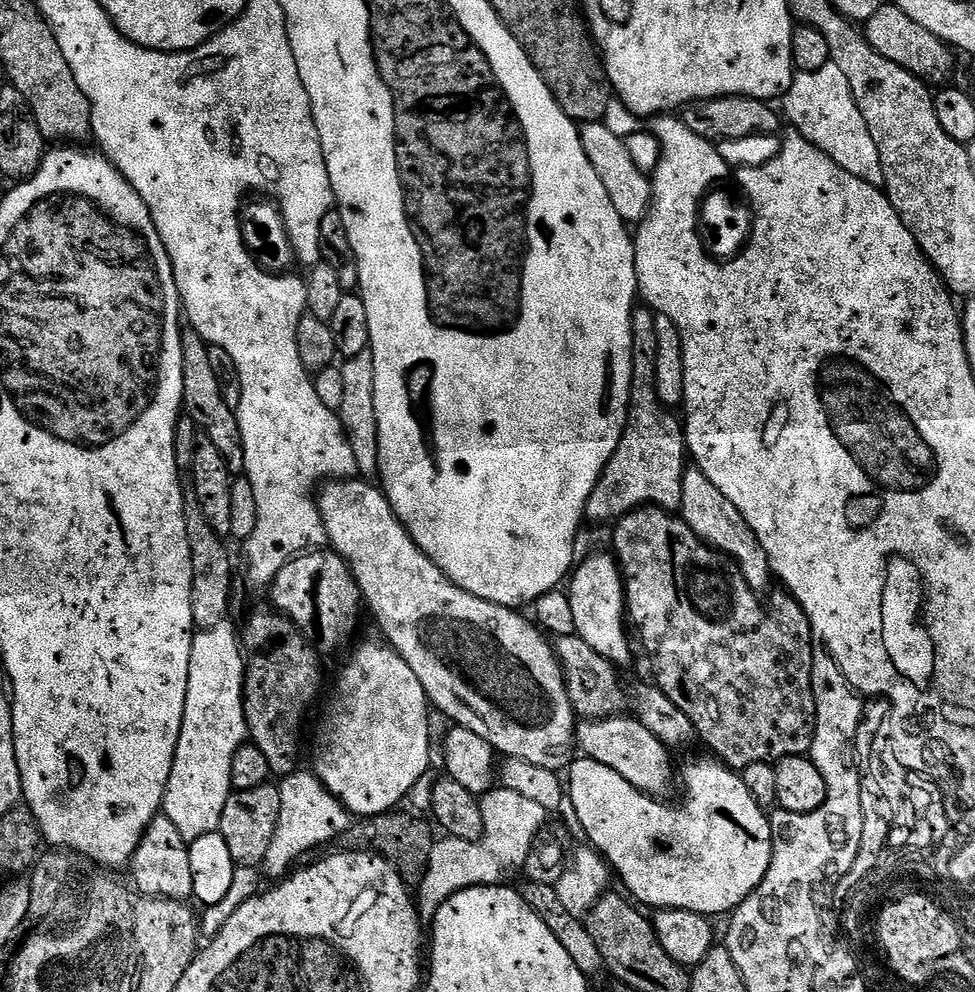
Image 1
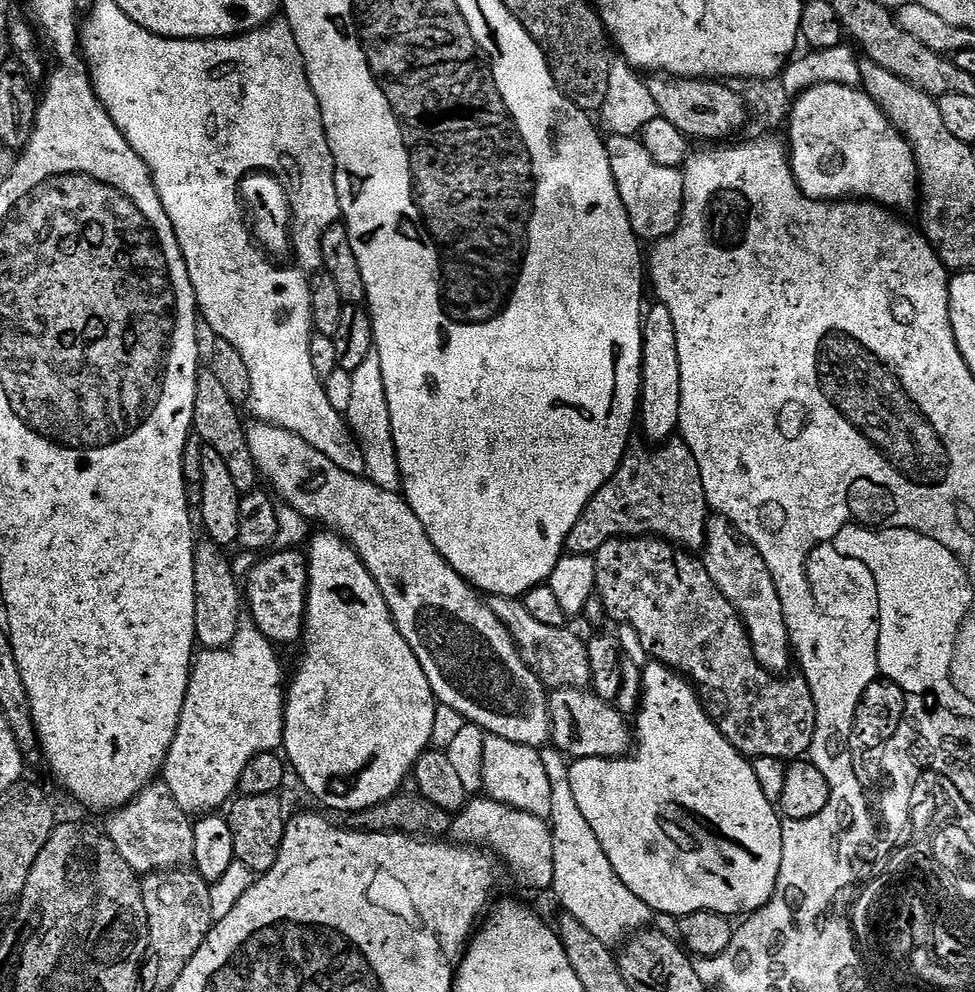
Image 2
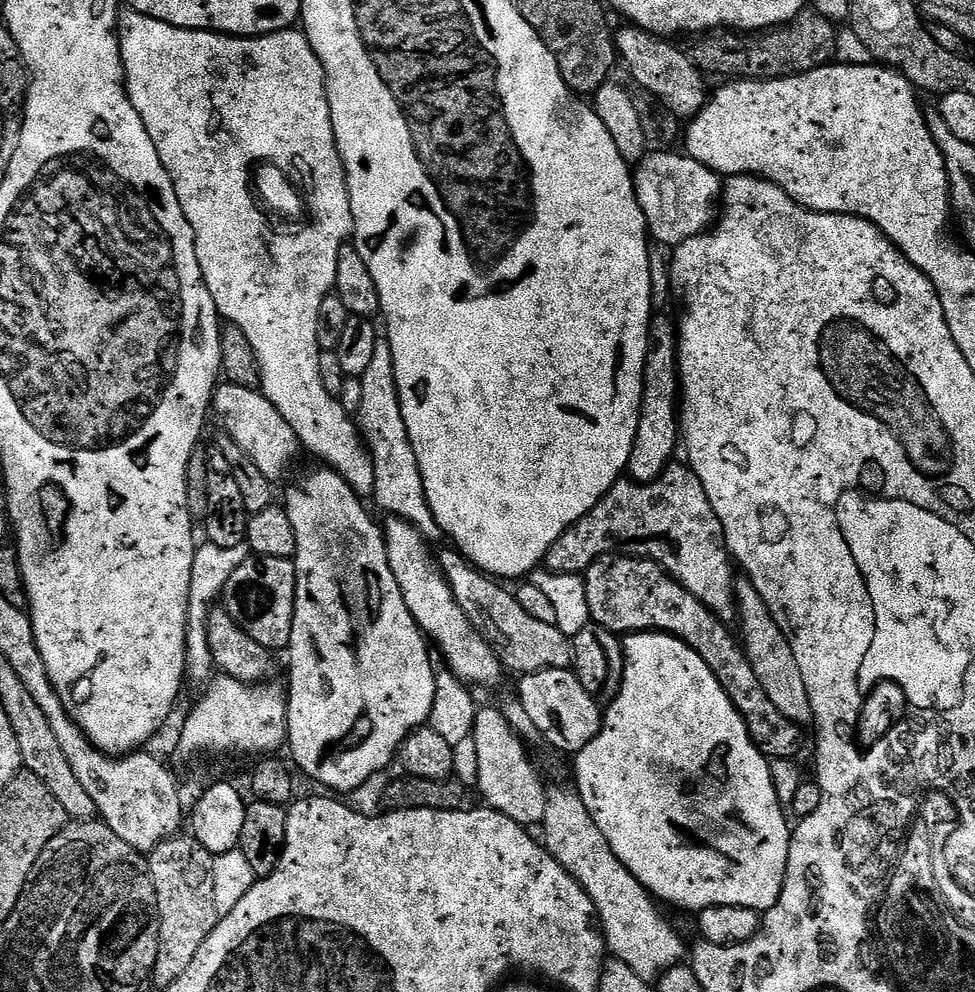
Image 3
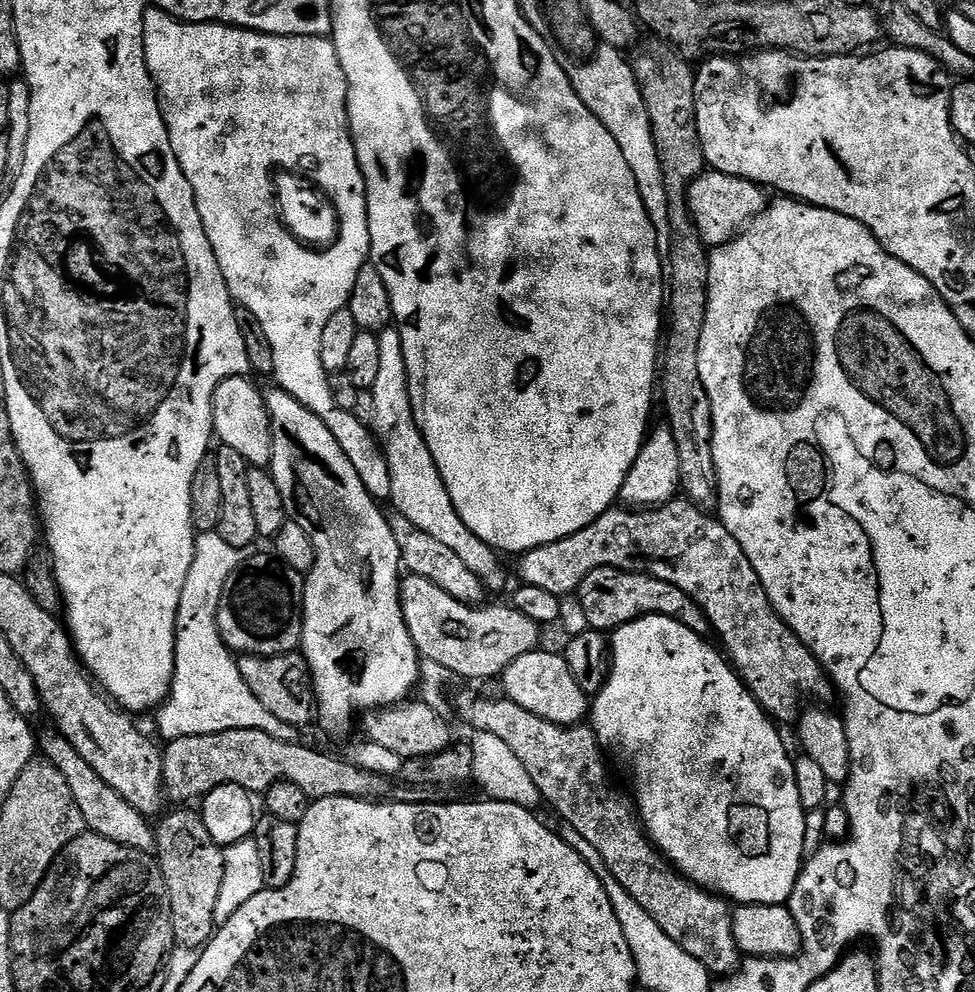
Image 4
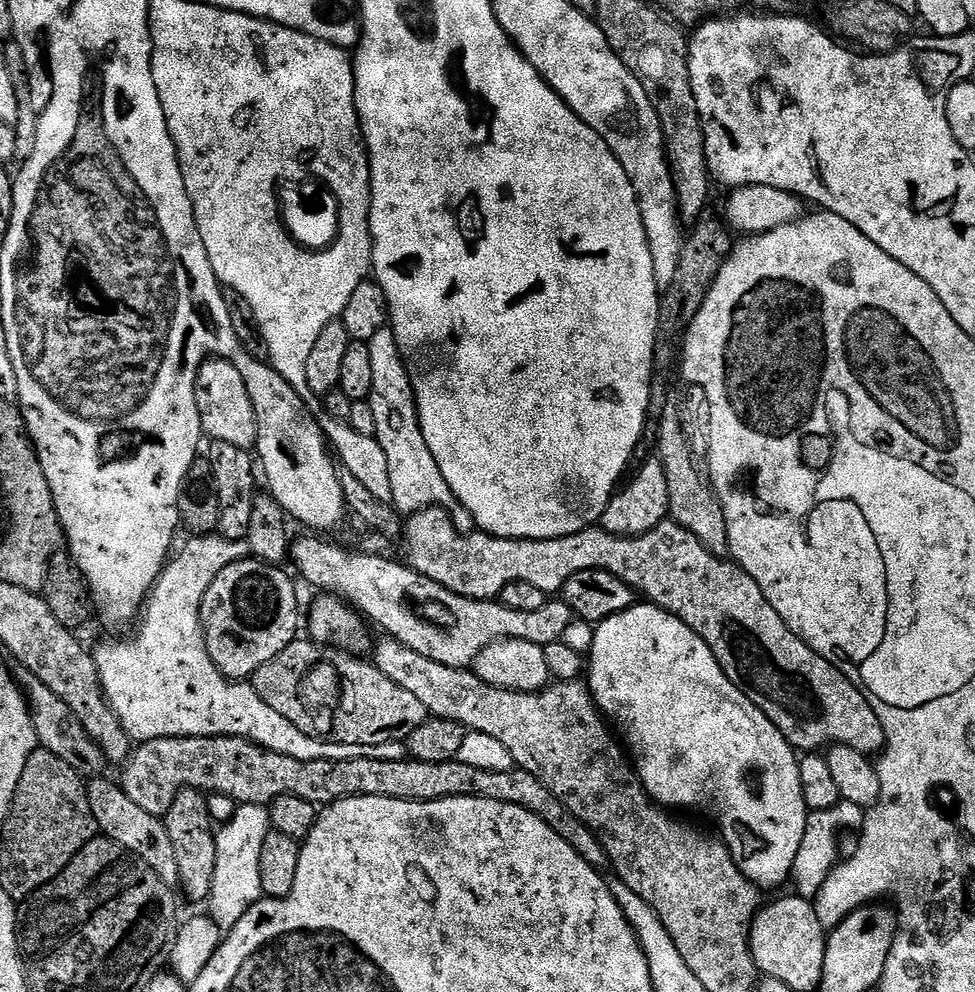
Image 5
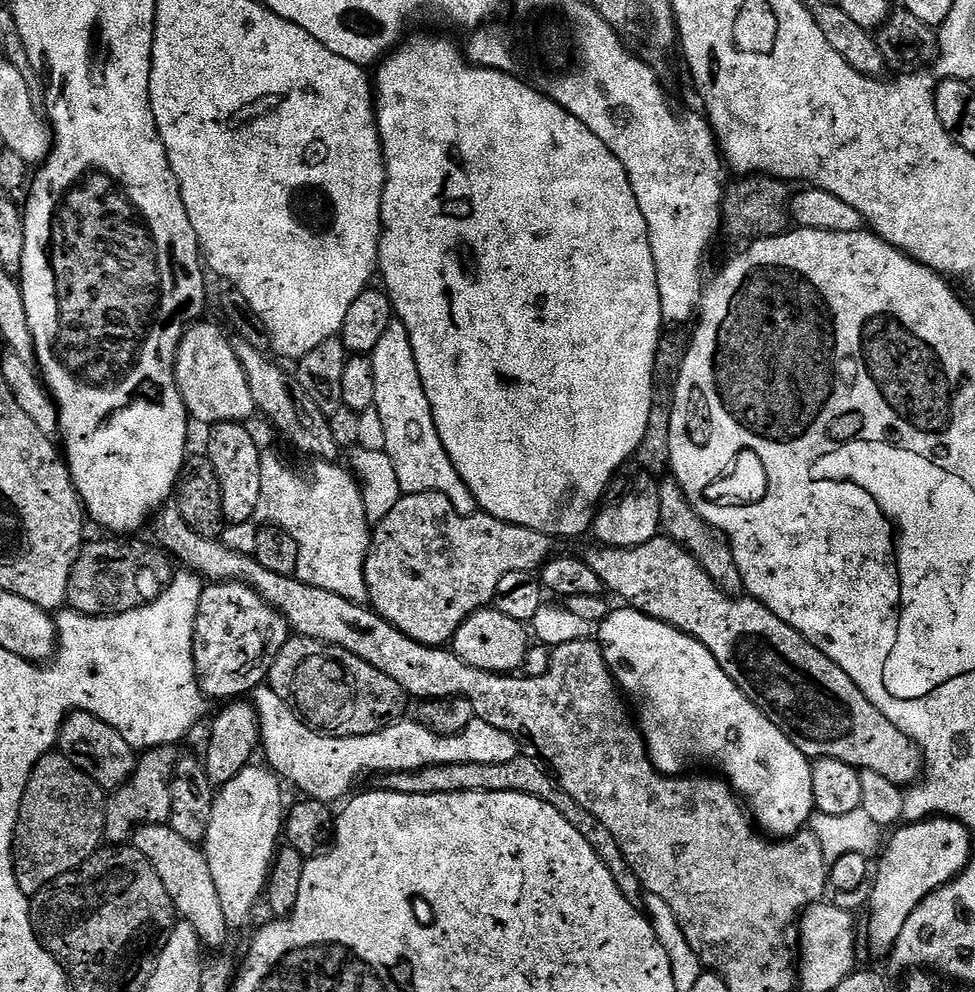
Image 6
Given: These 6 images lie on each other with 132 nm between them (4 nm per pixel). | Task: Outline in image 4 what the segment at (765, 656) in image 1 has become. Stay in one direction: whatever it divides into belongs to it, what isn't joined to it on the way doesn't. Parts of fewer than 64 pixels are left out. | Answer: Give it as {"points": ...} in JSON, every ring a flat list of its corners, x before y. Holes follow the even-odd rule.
{"points":[[596,568,586,578,582,578,580,587,574,593,574,599,580,603,579,615,589,629,601,634,639,620,642,616,669,616,690,630,704,634,709,631,707,620,692,599,670,582,662,582,653,576,641,572,624,572,621,568]]}

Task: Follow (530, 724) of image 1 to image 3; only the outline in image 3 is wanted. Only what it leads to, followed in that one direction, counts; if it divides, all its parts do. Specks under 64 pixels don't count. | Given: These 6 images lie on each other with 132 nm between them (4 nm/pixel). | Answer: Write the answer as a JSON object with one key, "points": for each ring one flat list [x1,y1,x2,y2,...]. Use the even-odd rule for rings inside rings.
{"points":[[221,383,212,394,211,411,220,419,224,427,221,429,234,442,238,442,238,446,242,446,250,462,254,462,254,466,258,466,258,470,262,470,268,480,279,481,279,476,295,462,296,455,302,452,300,439,294,434,290,422,286,422,286,418,282,418,276,407,257,389],[392,518,387,522,389,524,385,523,382,531,386,542,386,550,388,551,390,570,394,570,394,578,402,590,402,598,406,602,414,622,434,645,435,651,437,653,440,651,444,655,444,660,448,663,445,664,447,671,455,675,461,683,471,686,473,689,496,687,496,689,499,689,501,687,500,679,506,676,505,669,502,667,499,658,496,657,496,652,492,649,491,644,484,639,484,635,472,625,470,618,466,618,466,614,462,614,462,608,458,606,452,591,444,581,443,572,434,563,434,556,428,553,429,541,415,526,407,524,404,520]]}

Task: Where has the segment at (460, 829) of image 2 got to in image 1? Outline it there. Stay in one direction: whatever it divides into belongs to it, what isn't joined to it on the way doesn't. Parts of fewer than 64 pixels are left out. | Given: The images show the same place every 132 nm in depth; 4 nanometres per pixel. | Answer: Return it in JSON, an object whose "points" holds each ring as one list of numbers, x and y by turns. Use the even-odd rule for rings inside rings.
{"points":[[503,786,492,789,479,801,484,832,481,840,446,836,443,837,444,840,439,839,433,843,427,872,416,890,417,912,423,925,431,925,441,906,457,892,499,884,509,872,521,871,548,818,548,811,537,802]]}

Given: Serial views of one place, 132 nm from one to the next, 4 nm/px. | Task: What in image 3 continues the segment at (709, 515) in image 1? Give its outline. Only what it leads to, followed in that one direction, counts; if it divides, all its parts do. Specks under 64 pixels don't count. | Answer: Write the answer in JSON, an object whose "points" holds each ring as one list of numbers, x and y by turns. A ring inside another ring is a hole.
{"points":[[744,576,739,577,733,583,733,588,735,590,735,596,736,596,737,621,738,621,738,625,740,624,740,632,739,632,739,628,738,628,740,644,744,650,744,655,746,656,747,660,751,664,751,669,754,670,754,674,756,674,758,677,758,682,761,683,762,688,764,689,764,691,766,691,766,696,768,698,770,698,770,702,773,702,774,708,776,710,778,710,780,713,784,714,784,716,786,716,786,718,790,718,790,720,794,721,795,724,799,724,801,726,806,726,807,725,806,723,810,724,813,721,811,694,809,692,807,692,807,690,806,690,806,684,803,681,803,677,802,677,802,670,799,669,798,662,795,661,794,652,790,648,789,640,786,639,784,632,778,626,778,624,776,622,774,622,773,615,770,614,769,607,766,606,764,601,762,601,762,596,760,594,758,594,758,590,754,590,753,584,749,582,747,577,744,577]]}

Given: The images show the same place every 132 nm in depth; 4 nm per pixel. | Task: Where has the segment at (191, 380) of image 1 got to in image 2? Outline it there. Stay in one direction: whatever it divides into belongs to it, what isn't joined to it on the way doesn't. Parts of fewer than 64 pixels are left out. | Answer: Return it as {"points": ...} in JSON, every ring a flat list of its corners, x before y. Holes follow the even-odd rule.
{"points":[[201,370,194,394,194,434,205,448,214,450,222,457,222,463,227,466,234,486,238,486,243,494,257,491,259,484,256,483,261,483,262,477,254,462,254,454,250,454,246,424,245,421,240,421,240,412,241,409,226,395,226,389,218,383,218,378,214,378,211,370]]}

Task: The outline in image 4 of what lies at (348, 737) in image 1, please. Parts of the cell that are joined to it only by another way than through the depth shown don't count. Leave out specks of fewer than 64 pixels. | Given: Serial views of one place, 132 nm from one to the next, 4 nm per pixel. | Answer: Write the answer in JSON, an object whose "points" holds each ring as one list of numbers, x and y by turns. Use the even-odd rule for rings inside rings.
{"points":[[278,387,271,389,272,393,264,396,264,407,270,417,268,426,268,443,266,445,266,468,269,468,270,479,278,490,282,498,284,515,291,523,302,526,306,530,309,542,312,544,312,564,308,569,304,580,304,593,298,596,298,628,300,624,300,648,304,651,304,660,308,663,308,672,312,675,312,688,314,693,314,704,318,709,318,720,328,732,344,732,348,728,348,723,352,720,352,715,363,713,365,710,375,710,385,706,399,704,413,695,418,684,418,653,412,639,408,636,408,628,405,627,403,617,400,615,400,599,398,597,398,553,396,545,392,543,392,531,388,525,389,519,383,516,376,507,377,501,362,486,358,474,338,446,334,438,324,425,316,417,309,414,292,396,281,391]]}

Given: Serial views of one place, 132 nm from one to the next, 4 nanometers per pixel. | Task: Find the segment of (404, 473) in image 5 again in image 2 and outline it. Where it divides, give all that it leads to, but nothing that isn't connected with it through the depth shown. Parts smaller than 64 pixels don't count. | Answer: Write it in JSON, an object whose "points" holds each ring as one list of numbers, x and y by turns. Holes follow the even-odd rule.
{"points":[[375,350,352,373,354,383,350,386,350,410,346,414,346,424,355,436,358,451,364,459,364,476,374,486,387,492,400,492,400,471,398,454,392,441,390,430,390,406,386,406,386,386,382,382,382,362]]}

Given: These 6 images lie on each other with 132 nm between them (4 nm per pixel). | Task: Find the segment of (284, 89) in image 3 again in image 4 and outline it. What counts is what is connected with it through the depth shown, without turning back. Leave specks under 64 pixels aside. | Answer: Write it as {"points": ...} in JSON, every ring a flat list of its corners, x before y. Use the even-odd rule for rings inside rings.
{"points":[[159,10,145,11,142,41,144,65,148,68,148,75,154,85,154,96,160,105,161,118,168,132,167,147,176,157,180,172,184,175,185,182,188,183,188,191,192,193,192,200,196,203,204,233,209,246,212,247,212,254,216,259,217,267,220,268,224,285,228,288,228,295,241,309,244,307,256,319,253,320,255,327,260,329,260,333,264,335,268,343,269,354,272,356,270,376,271,379,276,379,275,387,292,396,309,414,324,425,324,429,334,438,334,442,338,444,342,454,346,456,350,466,358,474,366,491,377,501,387,501,390,492,390,476,384,453,378,447,375,435,366,427,365,421,363,424,358,417,336,408,336,400,332,397,332,390,328,386,329,377,320,365,318,354,318,342,322,338,323,327,326,326,326,322,330,322,330,318,334,318,334,314,347,309,353,280,370,260,368,208,364,198,364,181,357,164,352,136,348,133,347,84,338,62,336,48,333,47,331,39,322,36,271,36,265,32,250,32,246,28,233,28,230,24,190,24],[268,164,284,164,284,168,296,168,296,172,308,172,308,176,316,176,316,180,320,180,320,184,324,184,324,188,328,188,328,192,336,196,336,204,340,204,340,216,344,216,344,232,340,232,340,244,336,244,336,248,332,248,328,256,308,256,308,252,300,252,300,248,296,248,296,244,292,244,288,236,280,236,280,232,276,232,276,220,272,220,272,208,268,208,268,200,264,200,264,168,268,168]]}

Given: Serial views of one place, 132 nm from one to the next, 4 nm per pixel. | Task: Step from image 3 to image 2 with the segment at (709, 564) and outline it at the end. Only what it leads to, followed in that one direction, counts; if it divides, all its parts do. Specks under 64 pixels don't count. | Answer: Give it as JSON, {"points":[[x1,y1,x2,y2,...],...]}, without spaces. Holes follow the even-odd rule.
{"points":[[673,438,659,446,644,447,648,448,629,447,616,473,606,486,602,486,602,490,598,490,598,494,594,494,594,498,590,498,586,510,582,510,578,522,574,522,574,530,570,530,564,543,569,553,595,557,606,542,625,538,663,538,685,550,703,549,710,509,702,486,702,474,698,470,698,462,694,462,694,454,690,454,690,446,686,446,684,440]]}

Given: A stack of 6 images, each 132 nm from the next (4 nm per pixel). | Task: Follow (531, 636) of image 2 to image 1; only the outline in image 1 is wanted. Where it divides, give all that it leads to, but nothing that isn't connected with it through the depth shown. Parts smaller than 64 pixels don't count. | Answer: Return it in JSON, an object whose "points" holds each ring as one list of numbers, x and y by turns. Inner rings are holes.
{"points":[[578,635,555,637,554,651,560,659,560,669,564,671,566,694,570,694,572,708,580,720,606,720,625,711,626,688,620,685,617,665,586,646,584,639]]}

